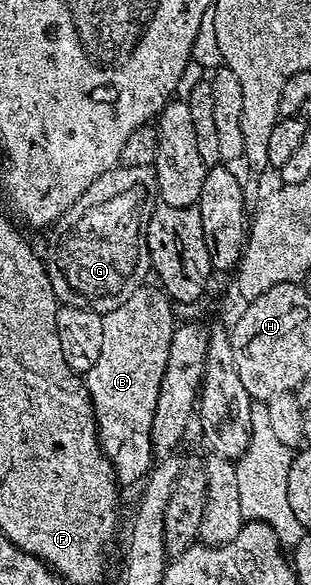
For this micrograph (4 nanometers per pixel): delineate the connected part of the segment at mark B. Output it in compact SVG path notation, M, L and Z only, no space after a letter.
M150 288L137 289L127 301L116 307L116 311L103 316L104 344L100 347L100 359L96 359L96 367L84 374L86 390L94 408L94 422L98 425L98 448L102 450L102 456L110 460L115 478L123 486L134 485L137 481L139 484L150 472L156 457L150 438L152 415L156 411L156 399L160 396L160 379L164 379L164 363L168 363L168 347L176 324L175 306L170 298L161 288Z

